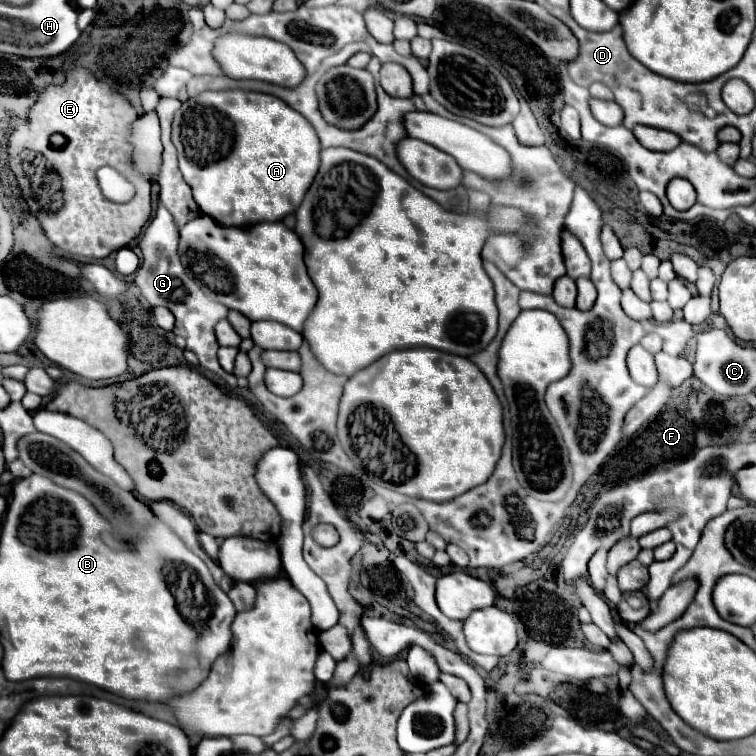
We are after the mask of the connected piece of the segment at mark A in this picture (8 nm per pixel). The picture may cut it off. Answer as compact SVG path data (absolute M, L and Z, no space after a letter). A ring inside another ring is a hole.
M242 89L206 91L182 103L172 123L180 171L192 187L200 211L224 227L250 227L262 221L282 221L294 213L320 167L320 141L314 127L274 95Z

